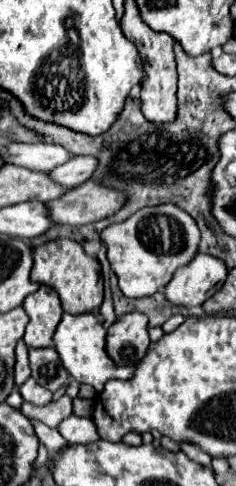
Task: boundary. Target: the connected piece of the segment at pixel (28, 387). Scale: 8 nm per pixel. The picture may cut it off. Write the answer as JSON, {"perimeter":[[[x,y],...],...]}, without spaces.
{"perimeter":[[[30,377],[26,383],[22,383],[20,393],[22,393],[24,401],[34,403],[34,405],[46,405],[46,403],[52,401],[52,393],[50,393],[48,389],[40,387],[32,377]]]}

